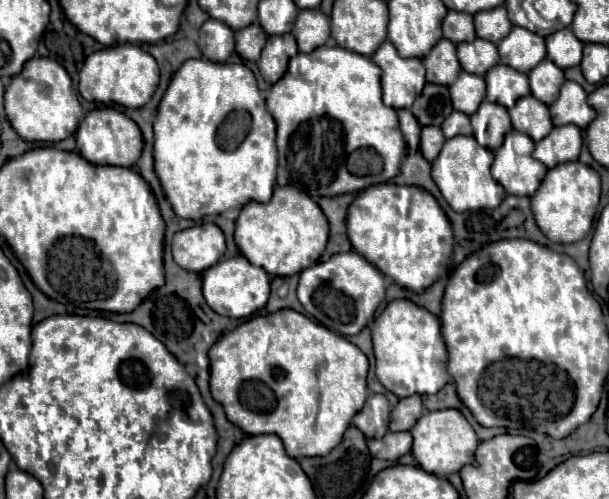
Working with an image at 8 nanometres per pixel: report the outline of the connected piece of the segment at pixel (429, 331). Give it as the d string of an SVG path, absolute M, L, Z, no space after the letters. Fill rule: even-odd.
M394 299L370 325L372 345L376 353L376 377L396 397L410 397L414 393L438 393L448 381L448 351L440 333L440 321L428 309L408 301Z

